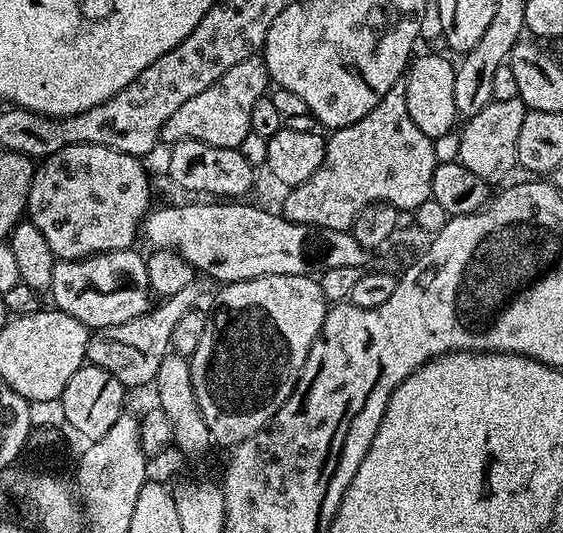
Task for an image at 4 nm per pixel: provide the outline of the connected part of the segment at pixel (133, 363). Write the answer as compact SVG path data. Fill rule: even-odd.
M195 278L176 294L165 297L159 306L151 307L150 311L132 318L128 322L120 322L116 326L96 328L90 333L90 341L86 347L86 359L91 364L108 370L108 374L115 376L127 389L142 388L153 385L156 370L160 370L160 362L171 355L172 329L176 322L180 322L183 314L188 310L199 307L202 295L206 292L207 281Z

